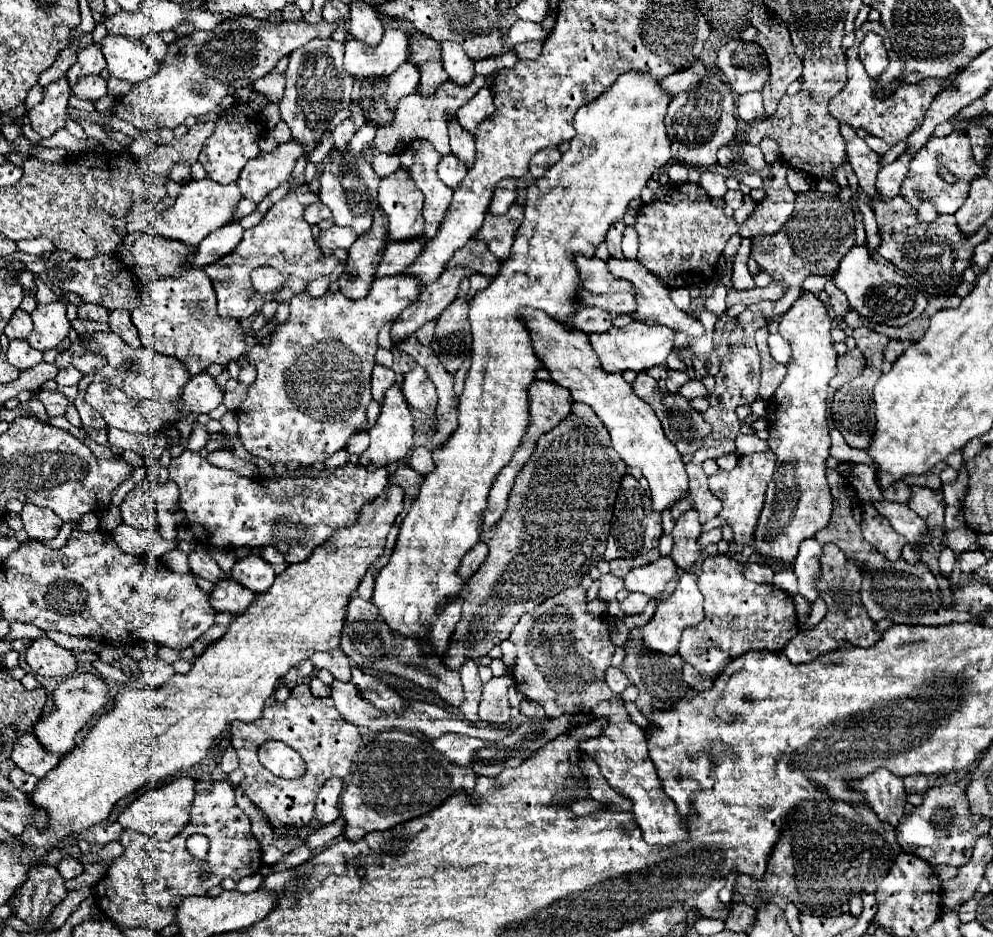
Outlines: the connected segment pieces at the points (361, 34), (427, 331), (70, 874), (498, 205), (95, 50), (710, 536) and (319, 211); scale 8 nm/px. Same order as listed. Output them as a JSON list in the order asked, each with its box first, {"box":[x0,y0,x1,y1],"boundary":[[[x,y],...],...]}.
[{"box":[349,1,383,45],"boundary":[[[363,1],[351,3],[351,25],[349,33],[357,41],[365,41],[367,45],[377,45],[383,35],[383,25],[379,23],[371,5]]]},{"box":[415,321,435,345],"boundary":[[[435,321],[425,323],[423,327],[419,327],[419,331],[415,331],[415,339],[417,339],[421,345],[429,345],[431,339],[433,339],[433,329],[435,329]]]},{"box":[57,857,83,879],"boundary":[[[65,857],[65,859],[59,861],[57,871],[59,871],[59,875],[61,875],[63,879],[73,879],[73,877],[77,877],[77,875],[83,873],[83,865],[81,865],[77,859]]]},{"box":[487,179,517,215],"boundary":[[[503,179],[501,183],[495,185],[493,197],[491,197],[491,207],[487,209],[487,213],[503,215],[515,203],[515,199],[517,199],[517,181],[515,179]]]},{"box":[67,45,105,85],"boundary":[[[89,45],[89,47],[77,51],[77,63],[69,69],[67,79],[73,85],[73,83],[77,83],[79,77],[89,75],[89,73],[99,75],[103,69],[105,69],[105,57],[101,53],[101,47],[99,45]]]},{"box":[699,527,721,549],"boundary":[[[715,527],[715,529],[711,529],[711,531],[707,531],[707,533],[703,533],[703,535],[699,537],[699,547],[705,549],[705,545],[709,545],[709,543],[719,543],[719,541],[721,541],[721,527]]]},{"box":[305,203,331,225],"boundary":[[[315,203],[315,205],[309,205],[309,207],[305,209],[305,219],[307,219],[311,225],[317,225],[317,223],[321,223],[323,219],[331,219],[331,211],[329,211],[325,205]]]}]

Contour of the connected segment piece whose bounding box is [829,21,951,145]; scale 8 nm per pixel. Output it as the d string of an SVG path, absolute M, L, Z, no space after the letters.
M867 21L867 23L857 31L857 39L855 39L853 47L847 49L847 53L845 53L845 55L847 55L847 75L849 75L849 79L847 79L845 89L843 89L835 99L831 99L829 111L831 111L831 115L833 115L839 123L849 123L851 127L855 127L855 130L861 127L861 129L865 129L869 135L883 139L887 145L897 145L899 141L907 139L909 133L915 131L915 127L919 127L919 123L923 123L923 115L925 115L925 111L929 109L929 105L931 105L931 101L935 99L935 95L937 95L939 91L943 91L943 87L947 87L947 85L951 85L951 83L937 81L937 79L931 79L931 81L927 81L927 83L915 83L915 85L905 83L905 85L901 85L901 87L897 89L897 93L891 95L889 99L875 99L875 97L873 97L873 89L879 87L879 85L885 87L889 81L895 81L895 79L897 79L897 73L899 73L899 69L901 69L901 61L895 59L895 55L891 53L891 55L889 55L889 57L891 57L891 63L889 63L889 67L885 69L885 73L881 73L881 75L877 77L877 81L871 79L871 77L867 75L863 63L859 61L859 57L857 57L857 45L860 45L861 39L863 39L869 31L875 31L877 35L883 37L883 43L885 43L887 51L893 49L893 47L891 47L891 41L889 41L889 35L887 35L887 31L883 29L883 25L881 25L881 23L869 23L869 21Z

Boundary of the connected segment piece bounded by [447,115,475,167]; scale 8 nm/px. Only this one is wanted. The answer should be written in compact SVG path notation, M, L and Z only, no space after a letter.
M451 115L449 123L449 143L451 143L451 153L457 155L467 167L471 167L473 159L475 159L475 141L473 135L469 131L463 131L463 127L459 127L455 115Z

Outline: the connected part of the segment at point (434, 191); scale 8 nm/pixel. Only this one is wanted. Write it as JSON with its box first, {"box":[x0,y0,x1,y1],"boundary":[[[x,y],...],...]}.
{"box":[409,141,451,239],"boundary":[[[421,141],[421,147],[415,151],[415,161],[409,167],[409,173],[415,181],[415,187],[425,195],[423,217],[425,217],[425,237],[431,239],[435,229],[439,229],[449,203],[451,203],[451,187],[447,187],[435,171],[435,165],[441,161],[441,155],[435,151],[433,143]]]}

